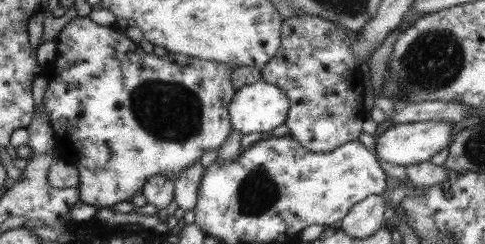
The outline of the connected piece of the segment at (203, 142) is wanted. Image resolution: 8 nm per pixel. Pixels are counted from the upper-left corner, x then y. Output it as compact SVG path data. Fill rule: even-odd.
M76 16L54 42L56 58L42 72L48 82L42 106L46 106L50 116L60 160L78 170L82 204L112 208L118 202L132 202L134 196L142 194L148 178L160 174L170 180L178 178L204 152L218 150L230 136L230 102L236 94L230 80L230 66L170 52L160 58L144 54L126 34L120 36L116 26L98 26L88 16Z

